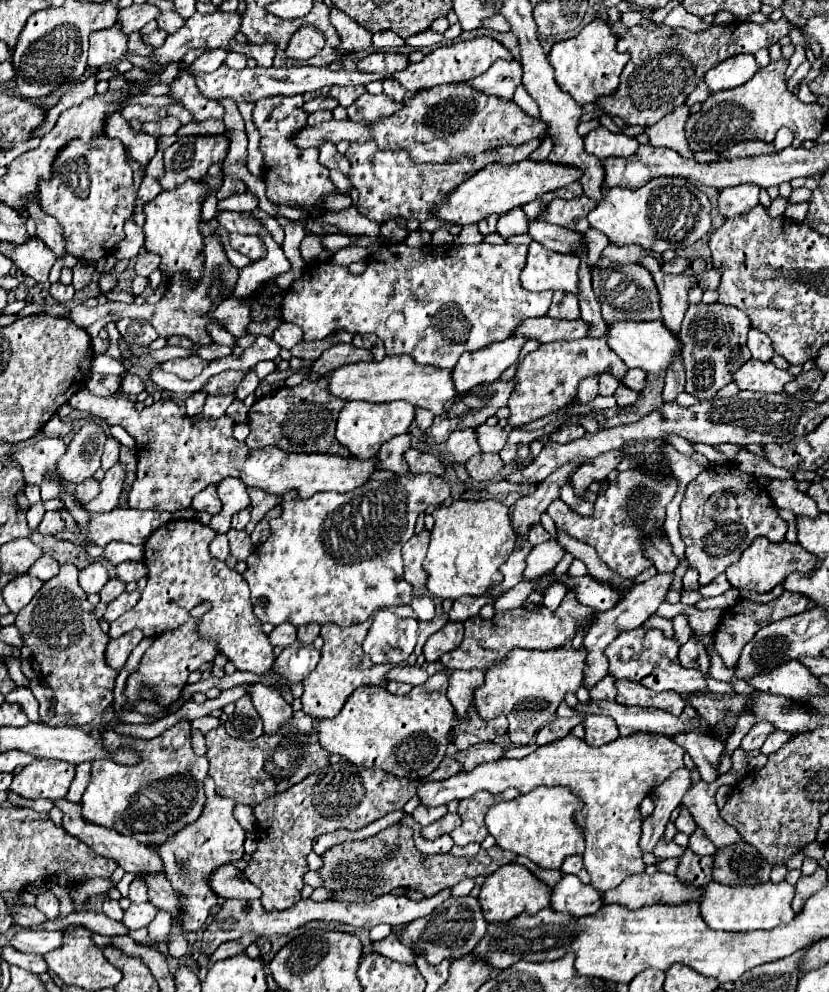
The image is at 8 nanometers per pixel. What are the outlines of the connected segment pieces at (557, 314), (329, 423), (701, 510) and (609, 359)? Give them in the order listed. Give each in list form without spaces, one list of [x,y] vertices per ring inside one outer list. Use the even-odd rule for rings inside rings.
[[[554,292],[552,304],[550,304],[546,314],[550,318],[560,318],[560,320],[578,320],[580,318],[580,308],[578,308],[576,294]]]
[[[326,376],[318,382],[304,380],[294,388],[282,386],[272,390],[268,396],[258,398],[248,412],[250,436],[246,440],[246,446],[252,450],[276,446],[288,452],[320,452],[348,458],[350,452],[334,436],[338,412],[346,402],[336,400],[336,396],[328,396],[328,392],[324,392],[324,380]]]
[[[736,464],[708,466],[688,484],[682,502],[680,534],[686,544],[690,568],[700,572],[700,586],[710,584],[752,544],[754,538],[766,536],[772,542],[782,542],[788,524],[780,518],[776,504],[754,476],[738,470]]]
[[[586,336],[580,340],[572,340],[572,342],[564,342],[564,340],[552,342],[546,346],[546,352],[554,360],[542,360],[542,346],[540,346],[538,350],[530,352],[516,370],[518,386],[508,402],[508,408],[512,412],[512,416],[508,418],[510,426],[528,424],[550,412],[556,412],[558,408],[568,404],[572,400],[572,396],[576,396],[578,382],[586,376],[592,376],[592,374],[598,376],[602,372],[610,372],[616,376],[616,380],[622,380],[628,370],[628,368],[624,368],[624,364],[620,364],[618,356],[608,348],[606,336],[604,338]]]

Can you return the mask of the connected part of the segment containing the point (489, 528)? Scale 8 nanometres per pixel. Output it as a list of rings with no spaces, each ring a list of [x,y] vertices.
[[[454,500],[450,506],[436,508],[432,516],[436,524],[424,560],[428,592],[452,600],[458,600],[460,596],[484,596],[502,580],[498,568],[514,552],[516,534],[512,530],[508,506],[498,500]]]

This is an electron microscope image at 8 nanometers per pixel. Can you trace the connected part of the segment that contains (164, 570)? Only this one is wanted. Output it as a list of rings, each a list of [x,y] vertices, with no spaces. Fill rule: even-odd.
[[[170,520],[144,544],[144,562],[148,568],[148,584],[142,592],[140,602],[132,612],[126,612],[110,624],[110,638],[120,638],[132,628],[140,628],[146,638],[156,638],[160,632],[178,628],[188,618],[190,610],[198,602],[210,602],[212,610],[202,618],[200,634],[218,642],[220,652],[236,664],[238,670],[254,672],[258,676],[268,674],[274,666],[274,652],[268,636],[262,632],[260,620],[252,612],[250,592],[244,578],[230,568],[226,562],[216,560],[208,552],[208,544],[216,536],[210,526],[196,520]],[[182,568],[192,568],[182,580]]]

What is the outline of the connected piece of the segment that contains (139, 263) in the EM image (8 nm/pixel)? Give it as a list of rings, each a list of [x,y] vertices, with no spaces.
[[[140,252],[138,258],[136,258],[136,264],[134,264],[134,270],[138,276],[148,276],[152,274],[154,270],[158,270],[160,266],[160,258],[152,252]]]

